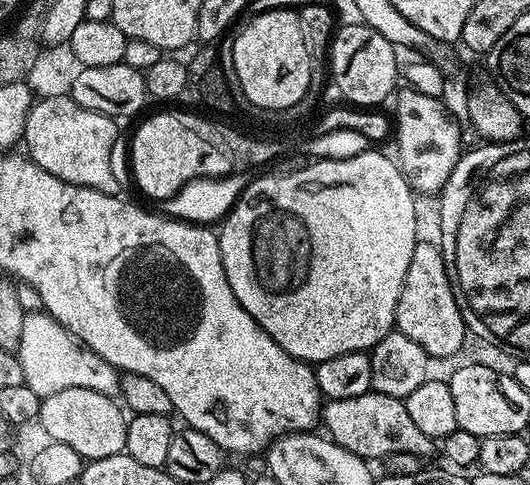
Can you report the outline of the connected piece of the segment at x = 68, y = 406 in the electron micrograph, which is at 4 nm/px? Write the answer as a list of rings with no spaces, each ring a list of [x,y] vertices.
[[[75,387],[43,396],[38,423],[44,426],[51,442],[70,445],[70,449],[85,461],[121,454],[126,445],[128,419],[121,404],[113,396],[103,395],[94,389]]]

